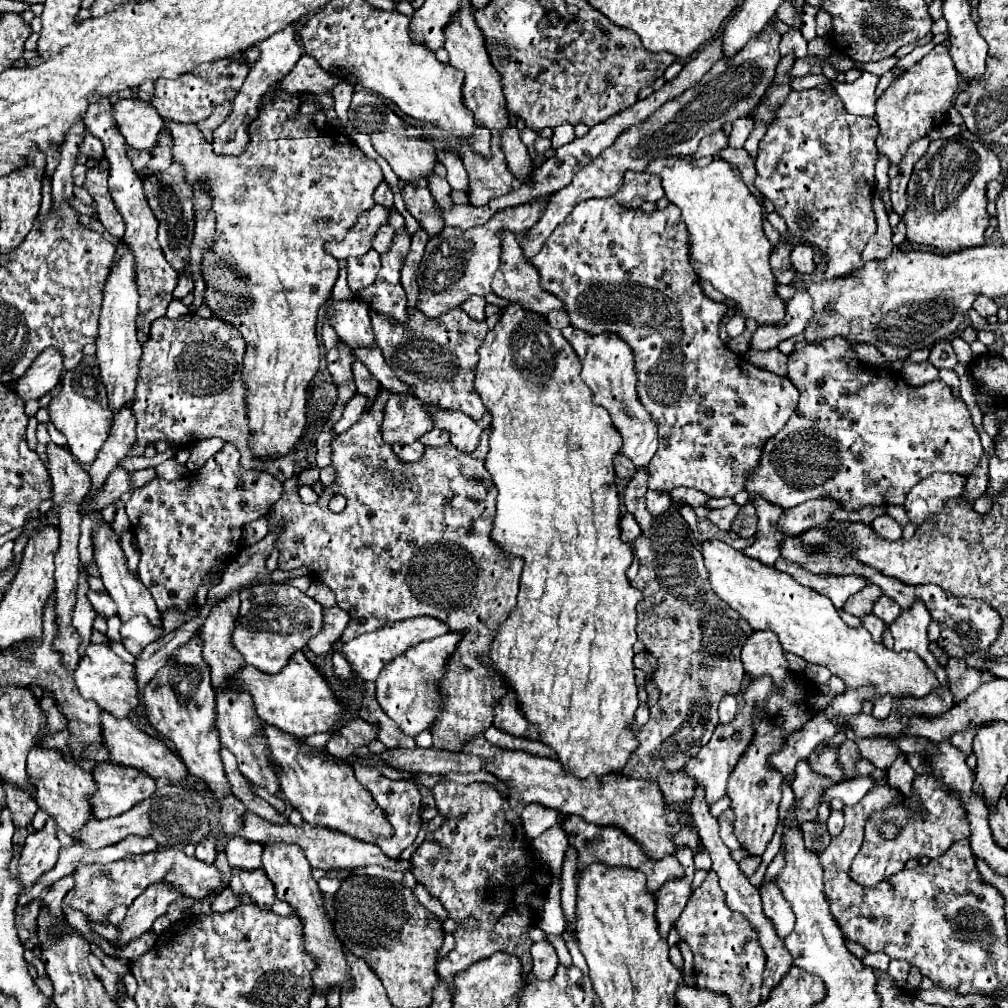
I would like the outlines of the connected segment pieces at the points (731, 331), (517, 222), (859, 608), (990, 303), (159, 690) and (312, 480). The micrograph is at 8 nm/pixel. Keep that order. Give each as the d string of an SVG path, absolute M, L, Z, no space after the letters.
M732 306L732 310L734 310L734 316L726 324L726 332L728 332L730 338L740 336L744 332L744 318L742 318L742 314L738 314L738 308L734 308L734 306Z
M532 202L500 210L484 226L470 230L446 226L440 236L434 236L426 244L426 252L418 266L416 282L420 286L416 308L426 318L436 318L452 308L458 308L468 296L486 296L490 292L490 280L500 266L500 232L510 230L514 234L524 234L532 224L536 224L540 212L544 212L544 202Z
M862 588L860 592L856 592L852 598L848 598L846 600L846 604L844 604L844 610L846 612L850 612L852 616L866 616L866 614L870 614L872 612L872 604L874 604L874 600L880 596L882 592L878 590L878 588Z
M978 296L978 298L974 300L972 308L974 308L982 318L990 318L990 316L994 316L994 314L998 312L996 302L994 302L992 298L988 298L988 296Z
M194 634L190 642L186 642L182 648L170 654L168 662L156 672L156 676L144 688L142 698L150 724L174 744L176 754L184 762L188 774L202 776L202 780L210 786L212 796L220 802L220 822L224 832L228 834L228 838L236 836L240 816L244 816L246 806L232 794L230 782L222 770L222 746L216 730L216 698L210 682L210 666L202 658L200 634Z
M309 468L308 470L303 470L298 475L298 487L306 484L313 486L315 483L319 482L319 470L315 468Z

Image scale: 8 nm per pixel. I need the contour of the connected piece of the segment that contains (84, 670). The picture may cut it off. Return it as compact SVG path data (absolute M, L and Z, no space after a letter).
M90 644L82 652L78 668L74 672L74 682L84 700L94 700L102 710L110 712L114 718L126 718L130 710L134 710L138 704L138 688L132 680L132 664L120 660L108 648L108 644Z

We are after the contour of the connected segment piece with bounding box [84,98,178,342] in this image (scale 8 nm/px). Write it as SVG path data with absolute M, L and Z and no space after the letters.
M100 98L98 102L90 104L86 114L84 114L84 124L90 134L94 134L98 140L104 144L104 158L108 160L108 188L114 198L114 204L118 206L118 212L122 214L126 222L126 232L124 232L124 242L134 254L136 260L136 284L138 284L138 318L136 318L136 328L138 328L138 342L148 340L150 324L156 318L162 318L166 314L168 304L172 302L172 292L178 282L178 274L172 270L172 266L164 260L164 254L160 252L160 244L156 240L158 224L156 218L152 216L152 210L148 208L148 202L144 200L144 190L142 190L142 180L138 178L136 170L132 168L130 160L126 158L126 144L124 138L116 132L110 116L110 100Z

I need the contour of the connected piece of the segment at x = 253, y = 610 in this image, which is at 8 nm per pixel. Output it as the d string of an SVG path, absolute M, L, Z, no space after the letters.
M260 584L242 590L240 602L240 612L232 632L232 646L242 654L246 664L266 674L280 672L280 668L288 664L288 656L292 656L296 650L304 650L308 638L320 632L322 606L294 586Z

